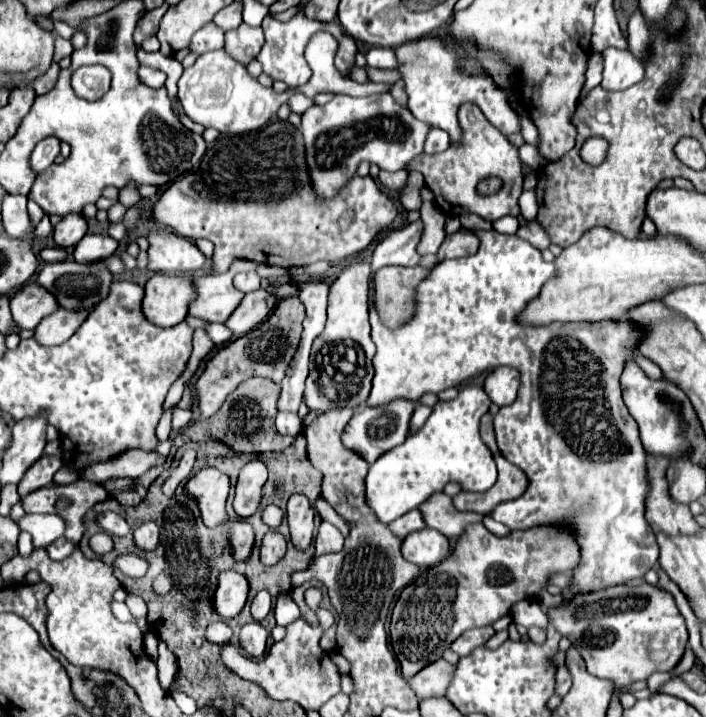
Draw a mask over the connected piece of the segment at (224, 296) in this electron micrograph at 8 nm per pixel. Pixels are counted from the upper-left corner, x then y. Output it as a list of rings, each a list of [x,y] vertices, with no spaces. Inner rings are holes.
[[[232,273],[198,277],[194,279],[194,289],[196,297],[188,315],[212,323],[224,323],[242,299],[242,293],[232,285]]]

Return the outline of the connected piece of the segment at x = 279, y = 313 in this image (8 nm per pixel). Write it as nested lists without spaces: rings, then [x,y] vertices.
[[[290,295],[290,297],[282,299],[282,301],[278,301],[272,315],[258,329],[254,329],[250,333],[252,337],[244,335],[240,339],[230,341],[222,349],[218,349],[212,355],[212,359],[206,363],[204,371],[200,373],[200,377],[194,383],[194,389],[196,389],[196,405],[194,405],[194,409],[198,411],[200,419],[212,417],[220,409],[224,399],[242,381],[246,381],[252,375],[268,377],[274,383],[280,383],[284,379],[284,373],[288,371],[288,365],[290,365],[298,345],[300,345],[302,321],[304,321],[304,303],[300,301],[298,295]]]

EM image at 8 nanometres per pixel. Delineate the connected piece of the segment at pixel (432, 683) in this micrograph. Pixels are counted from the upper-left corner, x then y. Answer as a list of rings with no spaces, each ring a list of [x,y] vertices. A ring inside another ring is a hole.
[[[444,659],[434,661],[432,665],[424,667],[420,673],[408,679],[412,691],[420,701],[428,697],[442,697],[446,693],[446,687],[450,685],[454,675],[454,665],[446,663]]]

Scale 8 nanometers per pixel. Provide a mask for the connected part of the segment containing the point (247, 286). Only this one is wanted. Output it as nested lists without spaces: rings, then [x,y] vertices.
[[[238,273],[234,277],[234,285],[244,291],[244,293],[250,293],[250,291],[256,291],[260,287],[260,277],[256,273]]]

